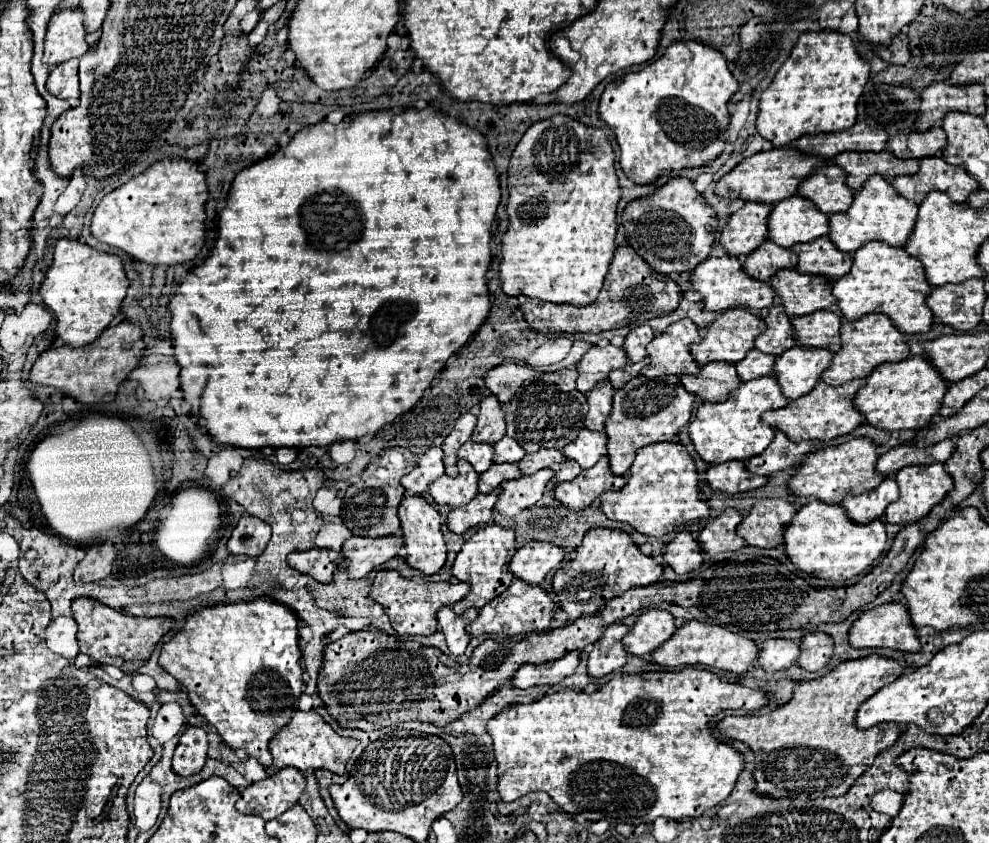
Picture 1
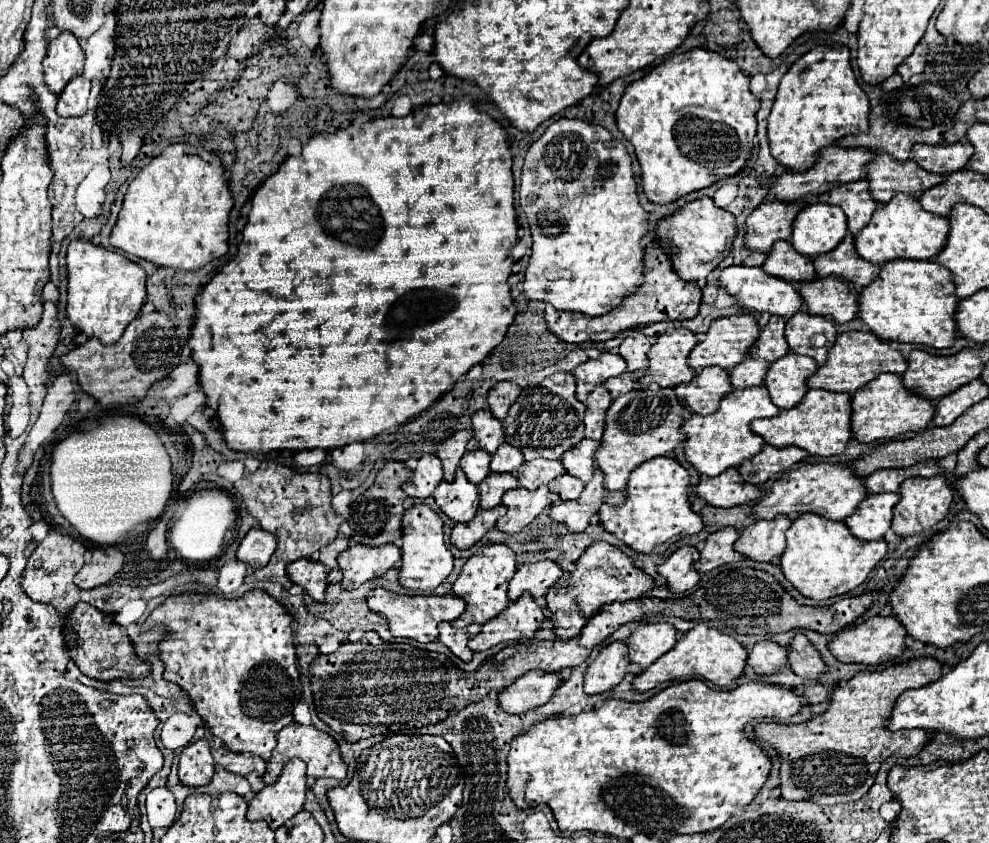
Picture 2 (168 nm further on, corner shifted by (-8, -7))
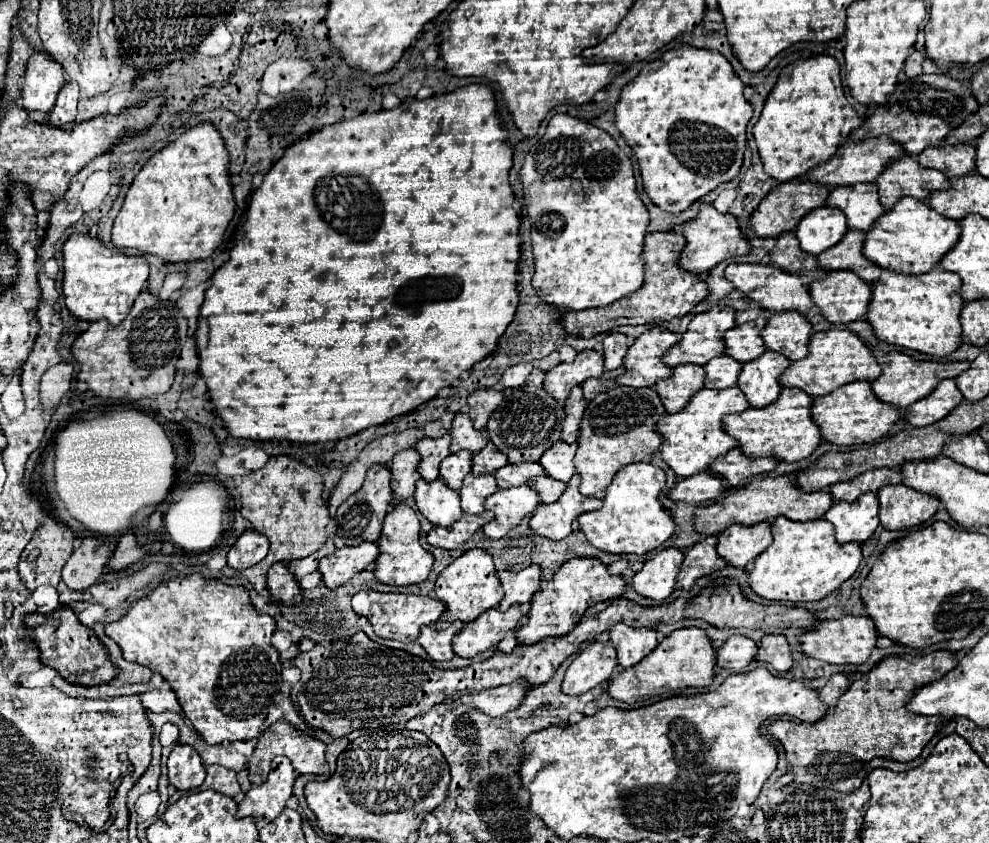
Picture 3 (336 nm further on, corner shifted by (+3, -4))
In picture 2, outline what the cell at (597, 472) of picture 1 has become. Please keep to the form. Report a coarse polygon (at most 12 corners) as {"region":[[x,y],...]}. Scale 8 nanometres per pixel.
{"region":[[598,469],[582,495],[560,501],[550,517],[582,531],[602,503],[622,505],[626,493],[604,489]]}

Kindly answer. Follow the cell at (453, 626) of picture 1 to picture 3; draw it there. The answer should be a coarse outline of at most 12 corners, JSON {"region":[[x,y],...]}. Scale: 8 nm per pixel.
{"region":[[451,622],[443,632],[423,626],[417,642],[431,660],[443,662],[455,656],[453,636],[463,628]]}

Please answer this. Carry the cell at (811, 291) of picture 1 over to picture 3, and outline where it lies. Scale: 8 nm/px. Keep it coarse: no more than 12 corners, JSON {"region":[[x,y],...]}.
{"region":[[853,272],[815,280],[811,298],[833,324],[865,316],[873,284]]}

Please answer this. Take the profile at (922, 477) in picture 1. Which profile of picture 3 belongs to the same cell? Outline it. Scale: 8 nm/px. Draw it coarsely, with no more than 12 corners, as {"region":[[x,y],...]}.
{"region":[[903,484],[877,490],[885,530],[927,522],[939,500]]}

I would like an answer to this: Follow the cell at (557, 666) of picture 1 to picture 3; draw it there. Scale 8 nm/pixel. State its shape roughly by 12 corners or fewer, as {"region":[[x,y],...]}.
{"region":[[511,682],[477,694],[465,694],[453,706],[467,704],[487,716],[515,710],[527,692]]}

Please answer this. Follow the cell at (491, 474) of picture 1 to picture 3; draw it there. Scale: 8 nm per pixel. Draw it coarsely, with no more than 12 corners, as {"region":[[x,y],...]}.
{"region":[[493,474],[463,480],[459,490],[465,514],[481,514],[487,496],[497,492]]}

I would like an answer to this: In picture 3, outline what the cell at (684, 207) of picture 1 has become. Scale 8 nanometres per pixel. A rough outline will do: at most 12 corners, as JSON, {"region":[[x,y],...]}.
{"region":[[701,204],[675,226],[687,246],[679,260],[703,274],[751,252],[737,218]]}

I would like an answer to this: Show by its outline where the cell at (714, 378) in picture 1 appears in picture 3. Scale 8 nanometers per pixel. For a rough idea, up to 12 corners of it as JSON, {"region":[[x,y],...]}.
{"region":[[695,364],[673,368],[673,376],[659,380],[665,412],[683,410],[703,388],[705,370]]}

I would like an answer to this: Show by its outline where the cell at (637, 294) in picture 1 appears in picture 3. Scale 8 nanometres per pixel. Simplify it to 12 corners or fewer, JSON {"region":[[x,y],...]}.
{"region":[[645,236],[645,284],[611,306],[565,312],[581,338],[683,318],[709,286],[677,262],[685,236]]}

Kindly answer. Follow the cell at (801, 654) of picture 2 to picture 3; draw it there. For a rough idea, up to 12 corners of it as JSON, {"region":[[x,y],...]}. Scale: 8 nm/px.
{"region":[[781,634],[759,642],[755,660],[769,662],[777,672],[793,664],[789,644]]}

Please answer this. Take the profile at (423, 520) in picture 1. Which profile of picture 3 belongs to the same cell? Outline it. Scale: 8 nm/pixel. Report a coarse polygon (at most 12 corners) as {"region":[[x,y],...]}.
{"region":[[397,504],[383,522],[375,576],[419,584],[433,556],[419,544],[419,520]]}

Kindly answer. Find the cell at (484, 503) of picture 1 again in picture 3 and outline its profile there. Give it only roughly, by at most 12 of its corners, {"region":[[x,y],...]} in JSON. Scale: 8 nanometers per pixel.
{"region":[[463,514],[447,528],[431,528],[427,542],[453,550],[467,542],[493,514]]}

